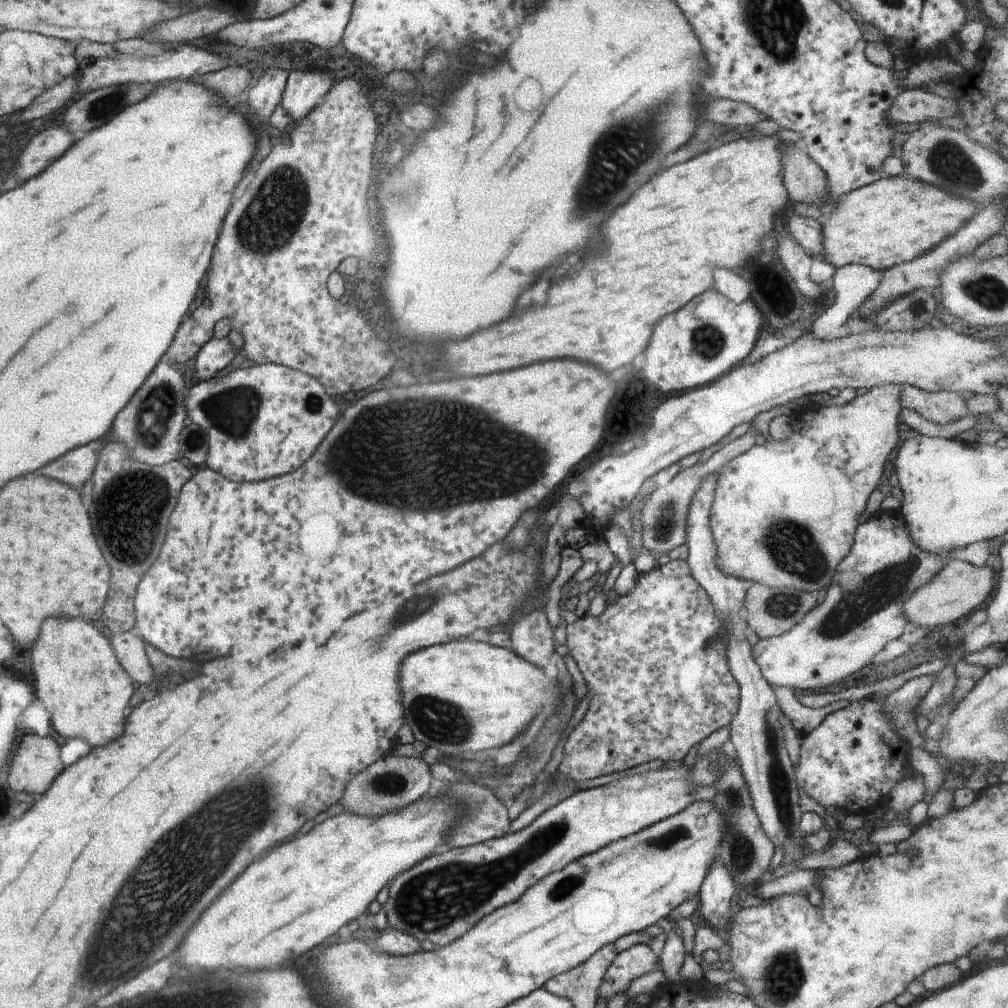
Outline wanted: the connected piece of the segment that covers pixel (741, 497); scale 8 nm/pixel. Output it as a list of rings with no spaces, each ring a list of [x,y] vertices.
[[[885,384],[871,388],[866,394],[855,396],[852,401],[841,407],[822,407],[808,402],[800,405],[798,410],[794,411],[790,438],[784,441],[773,439],[771,442],[765,442],[762,445],[754,445],[744,454],[727,462],[719,474],[715,486],[715,497],[711,506],[710,526],[717,548],[717,567],[726,574],[744,580],[746,584],[751,581],[769,587],[794,587],[809,593],[817,593],[819,590],[828,588],[836,572],[836,567],[850,552],[859,525],[858,518],[864,512],[872,488],[878,486],[880,478],[884,474],[884,464],[886,464],[890,452],[898,446],[898,443],[901,443],[898,437],[898,424],[902,422],[900,418],[901,410],[901,386],[897,384]]]

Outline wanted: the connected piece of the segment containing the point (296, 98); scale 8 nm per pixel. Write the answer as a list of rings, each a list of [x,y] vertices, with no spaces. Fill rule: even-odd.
[[[293,66],[287,76],[287,83],[283,92],[282,106],[290,114],[295,123],[308,112],[316,108],[334,83],[334,71],[305,71]]]

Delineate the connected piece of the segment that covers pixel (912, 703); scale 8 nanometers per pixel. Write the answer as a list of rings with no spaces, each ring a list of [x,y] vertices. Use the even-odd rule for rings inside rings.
[[[925,674],[906,682],[902,688],[883,698],[885,713],[895,724],[895,731],[910,746],[926,749],[926,743],[916,726],[916,710],[922,697],[931,689],[933,678]]]

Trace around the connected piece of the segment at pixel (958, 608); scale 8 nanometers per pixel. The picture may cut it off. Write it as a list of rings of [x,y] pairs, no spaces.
[[[951,558],[950,562],[924,586],[917,588],[912,596],[904,603],[903,609],[909,622],[923,626],[941,626],[958,619],[967,619],[986,598],[994,588],[994,571],[985,565],[976,566],[962,560],[962,558]]]

